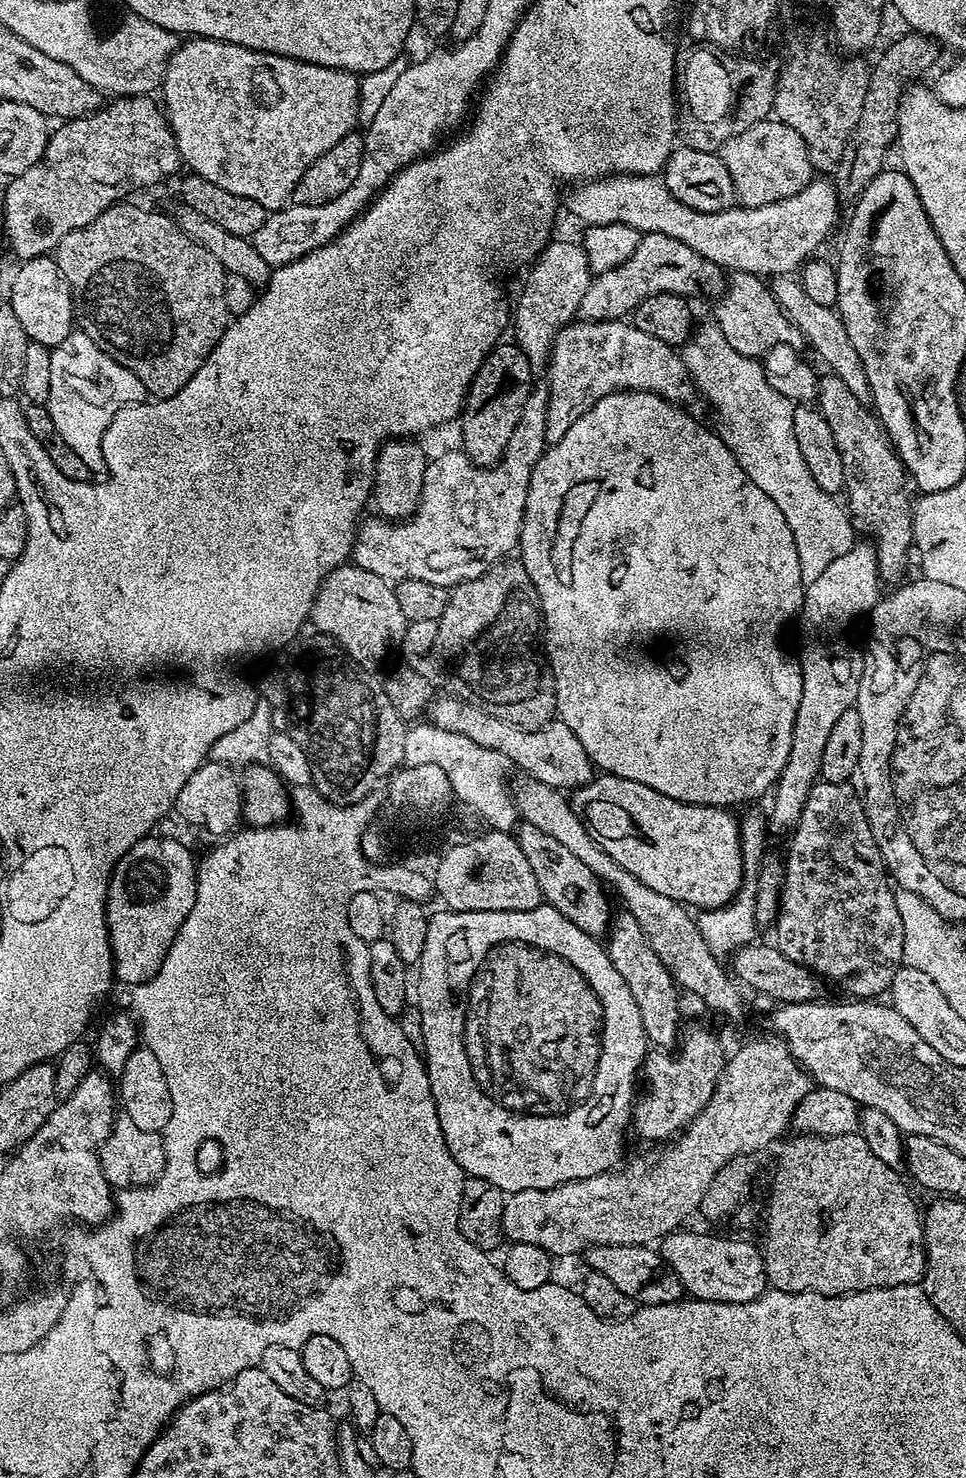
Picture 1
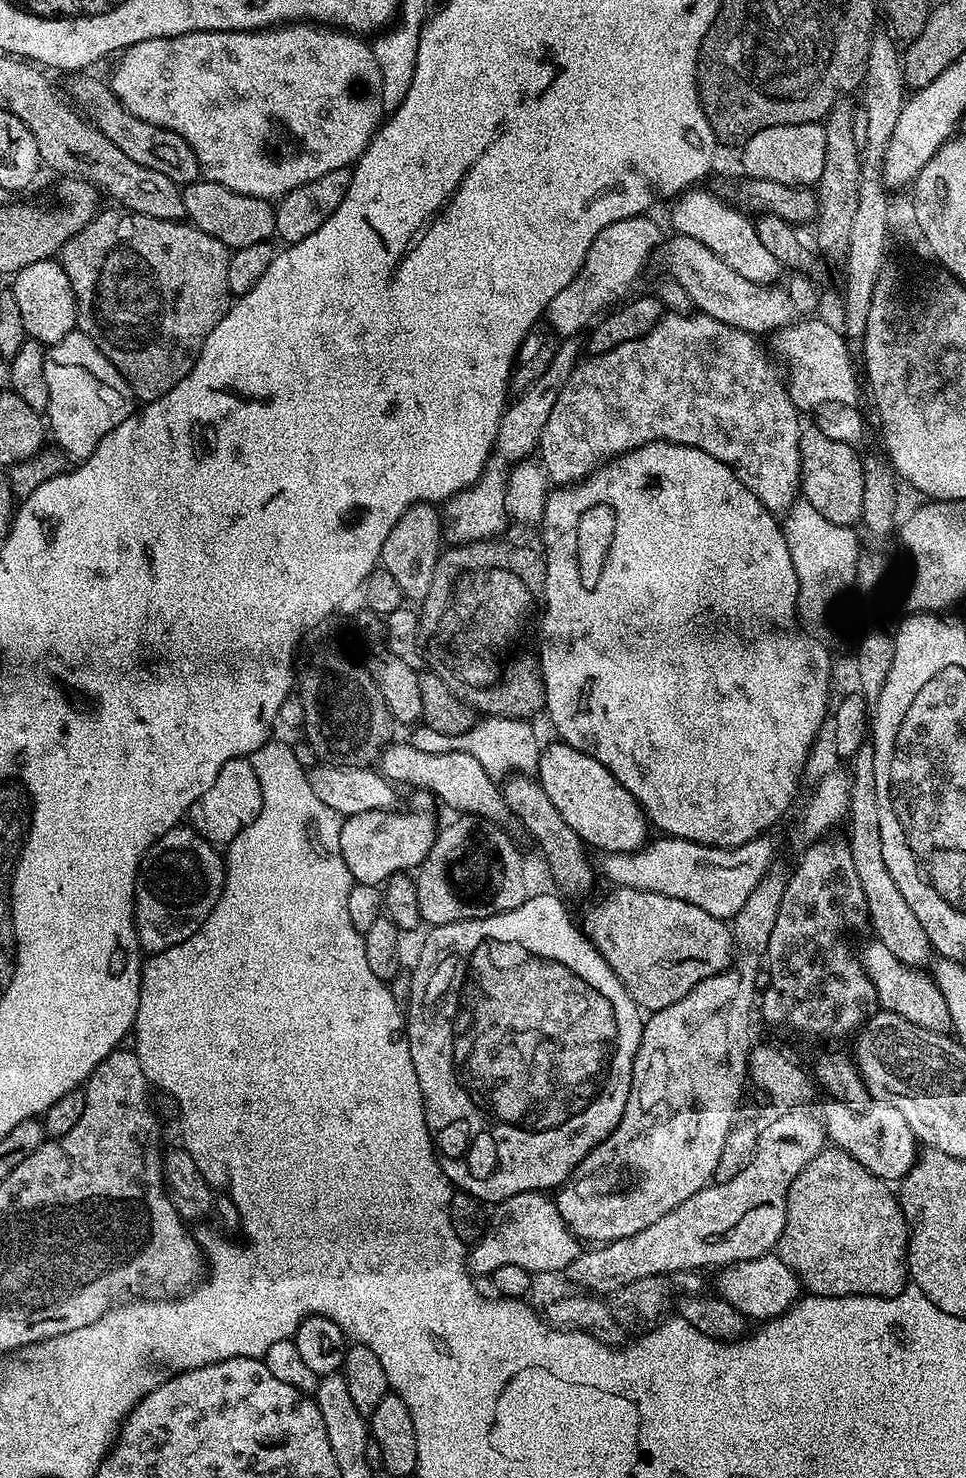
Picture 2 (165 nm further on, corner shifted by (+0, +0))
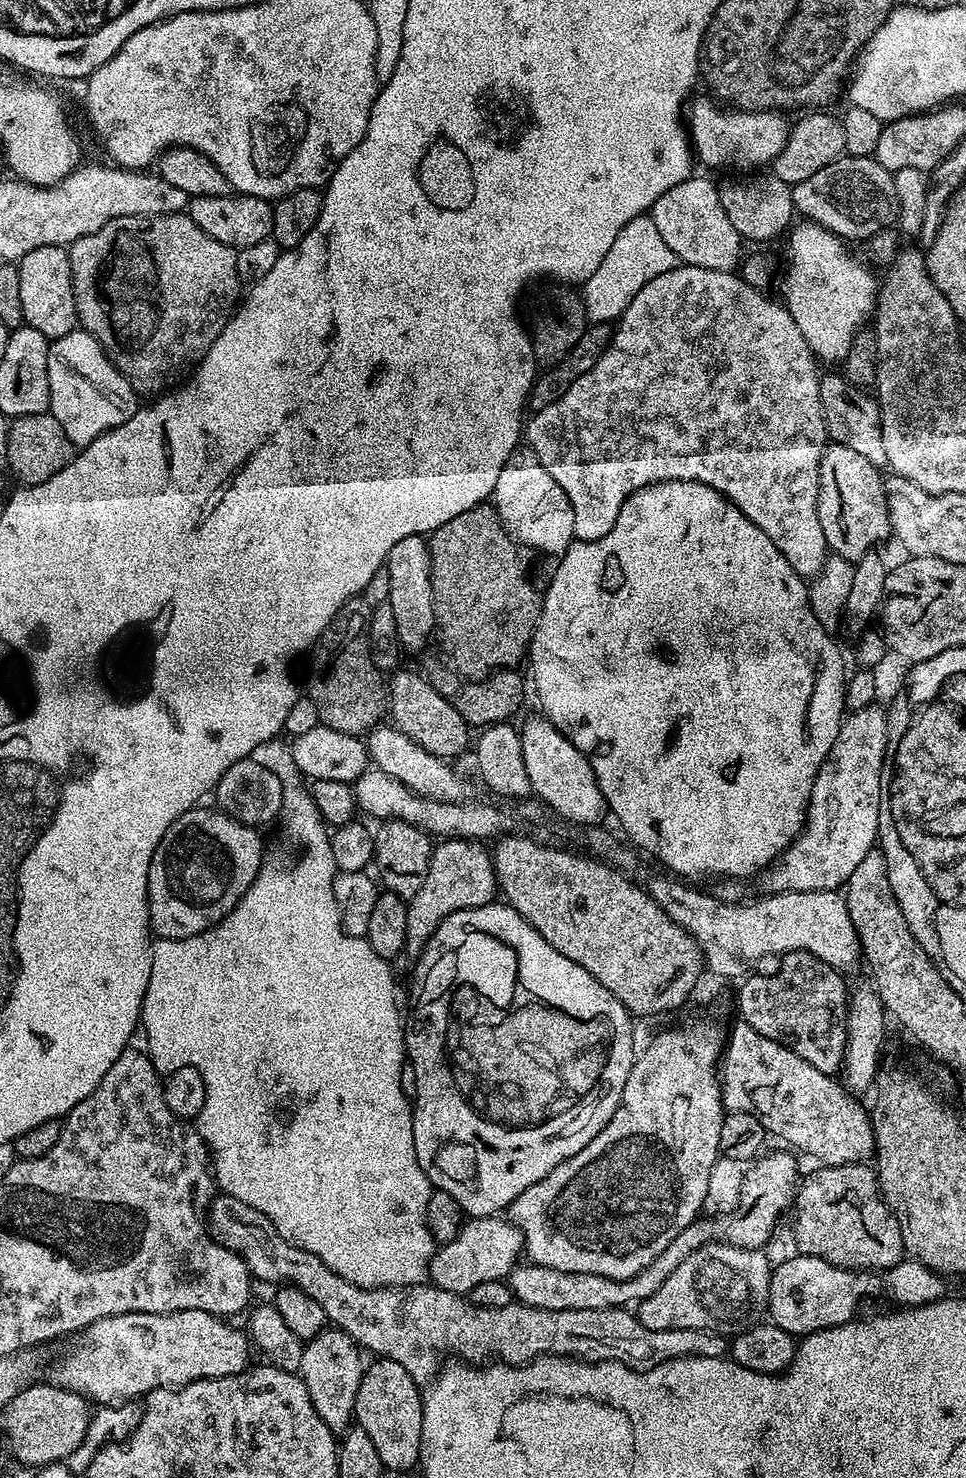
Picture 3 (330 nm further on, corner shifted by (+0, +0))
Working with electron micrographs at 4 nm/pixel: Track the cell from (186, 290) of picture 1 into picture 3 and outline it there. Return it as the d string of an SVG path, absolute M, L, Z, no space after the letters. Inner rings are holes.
M175 212L169 216L114 218L110 222L106 222L106 226L102 226L102 230L94 230L94 234L86 234L82 238L78 238L67 249L67 253L72 271L79 327L98 341L104 353L111 358L112 365L128 380L130 387L141 397L148 396L144 398L159 397L187 381L200 365L200 361L204 359L204 355L210 350L210 346L214 346L218 334L222 334L222 330L227 326L228 319L232 317L242 296L242 282L238 278L238 266L236 265L237 249L210 238L210 234L206 234L206 230L198 230L198 226L194 226L194 222L187 214Z

